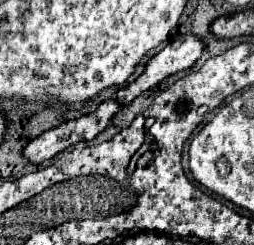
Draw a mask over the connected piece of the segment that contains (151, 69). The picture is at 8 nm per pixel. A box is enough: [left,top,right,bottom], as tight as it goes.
[116,36,202,106]

